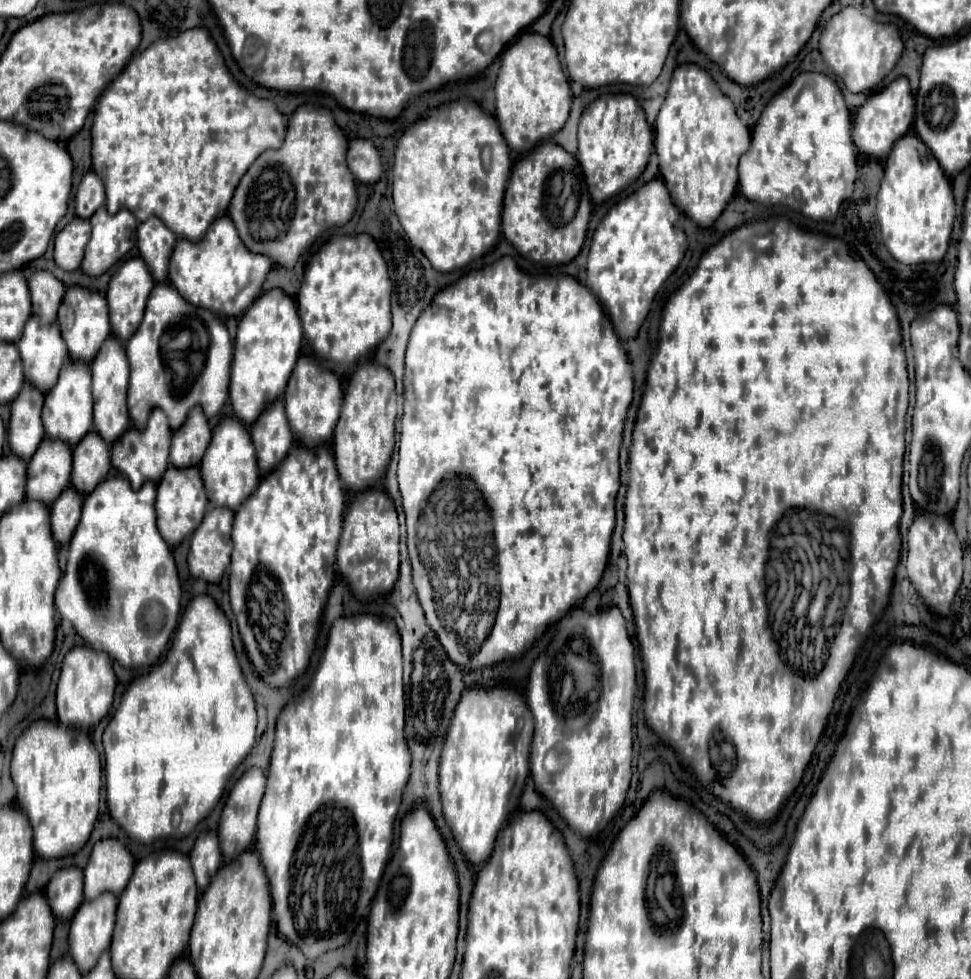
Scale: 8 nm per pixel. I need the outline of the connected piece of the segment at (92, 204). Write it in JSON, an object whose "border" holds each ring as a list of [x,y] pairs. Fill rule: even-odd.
{"border":[[[89,171],[79,183],[79,189],[75,193],[77,215],[89,219],[103,205],[105,205],[105,185],[101,183],[101,177],[95,171]]]}

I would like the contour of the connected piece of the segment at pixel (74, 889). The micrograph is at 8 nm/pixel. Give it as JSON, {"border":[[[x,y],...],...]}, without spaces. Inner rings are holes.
{"border":[[[75,865],[57,869],[49,885],[45,887],[45,895],[49,899],[55,917],[71,919],[83,901],[81,869]]]}

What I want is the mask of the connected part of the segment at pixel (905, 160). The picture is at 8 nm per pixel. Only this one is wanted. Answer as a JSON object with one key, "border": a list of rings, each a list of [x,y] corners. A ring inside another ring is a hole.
{"border":[[[915,133],[897,139],[893,151],[889,151],[889,159],[885,159],[885,175],[881,179],[875,215],[883,243],[899,263],[915,265],[941,261],[945,257],[955,221],[951,181]]]}

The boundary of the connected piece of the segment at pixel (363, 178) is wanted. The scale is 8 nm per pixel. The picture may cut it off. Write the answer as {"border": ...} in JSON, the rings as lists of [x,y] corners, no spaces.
{"border":[[[351,139],[347,149],[347,163],[355,179],[361,183],[375,183],[381,177],[381,157],[371,139]]]}

